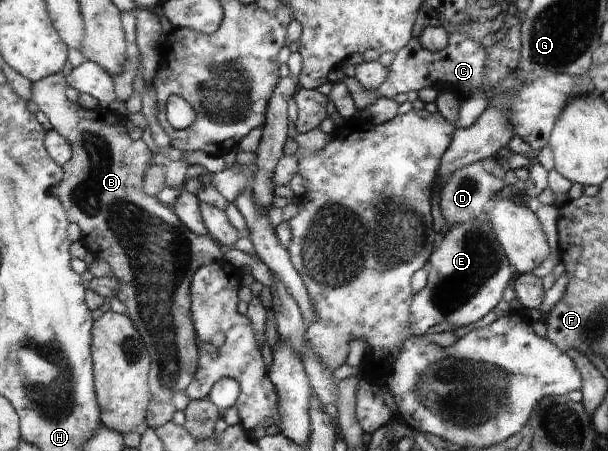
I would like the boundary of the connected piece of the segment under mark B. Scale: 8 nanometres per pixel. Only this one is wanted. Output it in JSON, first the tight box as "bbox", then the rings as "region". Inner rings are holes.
{"bbox":[30,72,224,429],"region":[[[62,72],[34,82],[31,88],[33,94],[30,100],[37,104],[49,127],[59,132],[71,149],[71,158],[62,166],[63,180],[56,186],[54,193],[67,210],[67,218],[81,228],[82,241],[86,248],[111,266],[121,288],[117,298],[127,307],[129,320],[143,333],[146,347],[150,349],[151,402],[148,426],[156,429],[172,421],[176,411],[172,403],[173,394],[186,390],[199,372],[198,334],[191,316],[191,280],[199,268],[223,258],[224,247],[211,235],[199,236],[198,233],[191,232],[167,204],[161,203],[155,196],[147,196],[145,188],[141,188],[145,168],[151,160],[151,152],[143,138],[133,142],[127,136],[125,120],[128,118],[125,113],[121,113],[116,107],[103,105],[93,110],[85,110],[78,102],[69,102],[65,90],[67,82]]]}

